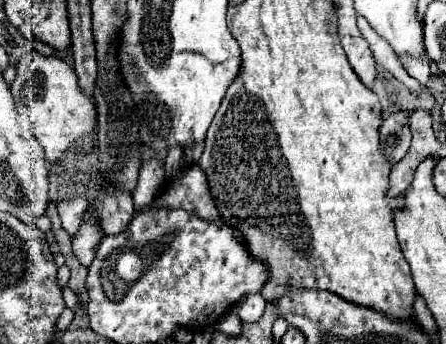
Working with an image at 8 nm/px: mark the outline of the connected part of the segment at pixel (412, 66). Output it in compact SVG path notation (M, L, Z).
M403 55L401 57L401 64L404 69L407 69L407 73L419 81L423 86L427 84L430 79L430 60L428 59L414 59L413 57L407 57Z

